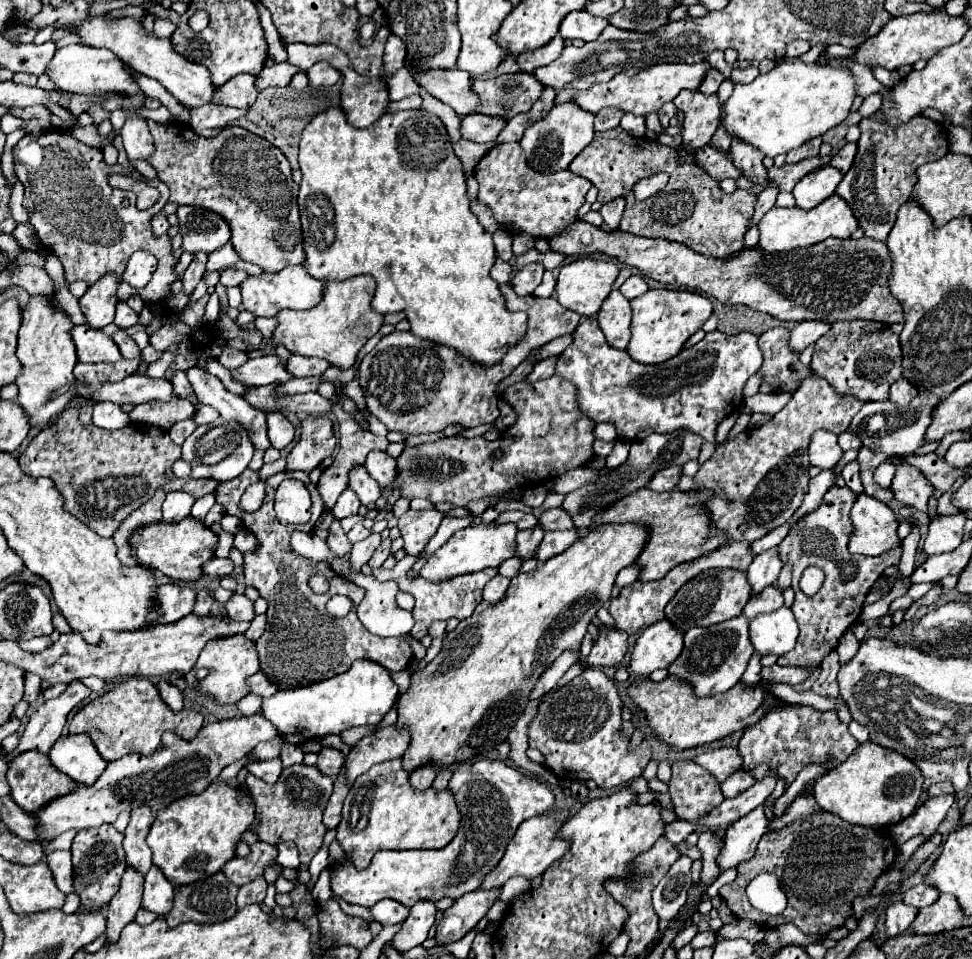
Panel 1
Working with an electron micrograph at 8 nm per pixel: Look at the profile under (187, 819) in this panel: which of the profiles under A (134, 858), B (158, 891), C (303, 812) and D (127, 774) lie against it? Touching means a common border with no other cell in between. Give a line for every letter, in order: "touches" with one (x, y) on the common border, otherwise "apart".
A: touches (147, 842)
B: touches (164, 874)
C: touches (254, 804)
D: touches (191, 794)

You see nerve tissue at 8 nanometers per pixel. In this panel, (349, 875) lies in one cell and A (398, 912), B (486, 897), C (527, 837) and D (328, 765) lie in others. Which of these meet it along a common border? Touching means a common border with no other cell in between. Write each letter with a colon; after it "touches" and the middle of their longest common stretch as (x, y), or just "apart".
A: touches (391, 899)
B: touches (468, 891)
C: touches (511, 840)
D: apart

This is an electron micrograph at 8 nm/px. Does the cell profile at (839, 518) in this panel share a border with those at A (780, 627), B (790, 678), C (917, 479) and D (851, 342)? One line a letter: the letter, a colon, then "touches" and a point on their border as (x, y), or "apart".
A: touches (798, 632)
B: touches (794, 666)
C: apart
D: apart

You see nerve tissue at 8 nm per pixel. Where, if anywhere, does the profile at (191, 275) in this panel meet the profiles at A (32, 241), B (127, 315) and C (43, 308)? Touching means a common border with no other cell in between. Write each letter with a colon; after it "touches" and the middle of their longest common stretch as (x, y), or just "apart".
A: apart
B: apart
C: apart

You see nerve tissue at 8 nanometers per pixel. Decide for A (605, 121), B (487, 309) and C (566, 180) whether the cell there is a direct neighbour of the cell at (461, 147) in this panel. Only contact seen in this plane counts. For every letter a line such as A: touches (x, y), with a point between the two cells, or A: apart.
A: apart
B: touches (460, 160)
C: touches (480, 159)

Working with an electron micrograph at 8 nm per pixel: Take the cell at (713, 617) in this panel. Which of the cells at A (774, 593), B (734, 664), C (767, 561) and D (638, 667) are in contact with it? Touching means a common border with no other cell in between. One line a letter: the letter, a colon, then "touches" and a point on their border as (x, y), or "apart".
A: touches (746, 603)
B: touches (713, 624)
C: touches (749, 581)
D: touches (674, 625)

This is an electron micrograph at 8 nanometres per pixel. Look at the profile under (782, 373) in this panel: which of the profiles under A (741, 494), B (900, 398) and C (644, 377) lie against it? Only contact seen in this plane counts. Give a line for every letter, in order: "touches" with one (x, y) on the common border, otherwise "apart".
A: touches (803, 380)
B: apart
C: touches (761, 353)

